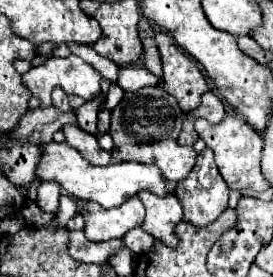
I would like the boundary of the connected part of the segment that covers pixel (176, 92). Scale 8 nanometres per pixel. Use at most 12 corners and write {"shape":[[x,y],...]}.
{"shape":[[157,32],[163,88],[183,112],[195,110],[207,78],[169,32]]}

